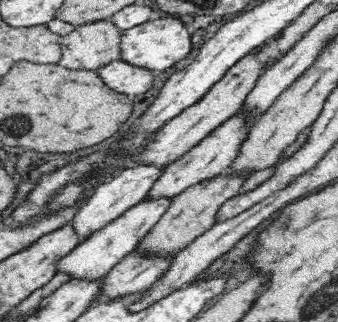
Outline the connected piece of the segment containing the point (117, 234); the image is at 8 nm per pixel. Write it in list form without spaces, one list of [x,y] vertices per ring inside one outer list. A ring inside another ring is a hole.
[[[145,198],[139,204],[123,212],[117,219],[109,221],[103,225],[101,230],[97,230],[80,242],[75,249],[72,249],[62,261],[57,271],[68,271],[75,278],[100,278],[107,275],[109,270],[129,252],[133,252],[135,245],[143,240],[143,237],[153,229],[153,227],[169,210],[174,198]]]

